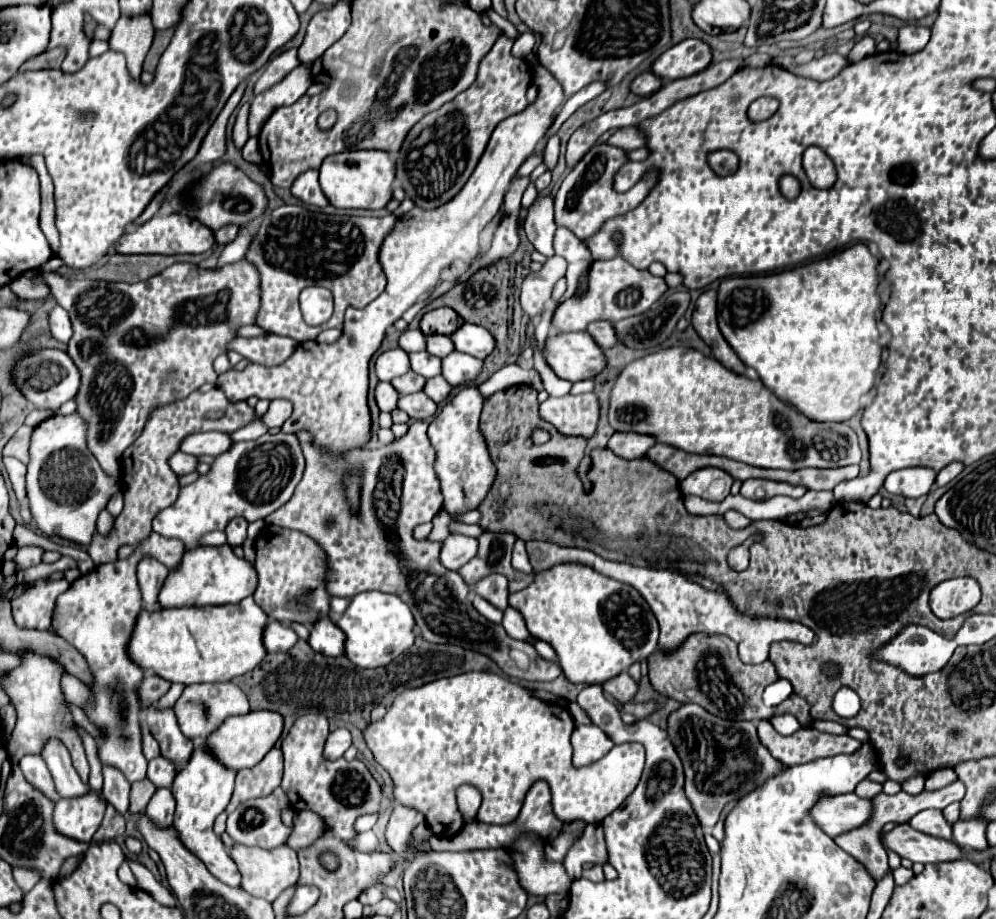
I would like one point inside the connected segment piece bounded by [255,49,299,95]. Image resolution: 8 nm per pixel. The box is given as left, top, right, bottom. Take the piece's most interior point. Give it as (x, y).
(279, 67)

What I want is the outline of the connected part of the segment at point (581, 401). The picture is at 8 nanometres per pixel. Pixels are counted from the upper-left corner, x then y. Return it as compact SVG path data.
M593 393L565 395L559 399L549 397L539 405L539 415L563 435L579 435L589 439L597 429L599 403Z

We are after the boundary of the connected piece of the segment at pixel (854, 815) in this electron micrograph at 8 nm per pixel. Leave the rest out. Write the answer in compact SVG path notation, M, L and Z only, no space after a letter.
M855 793L823 797L811 809L815 823L831 837L853 831L865 825L873 815L871 799L861 799Z

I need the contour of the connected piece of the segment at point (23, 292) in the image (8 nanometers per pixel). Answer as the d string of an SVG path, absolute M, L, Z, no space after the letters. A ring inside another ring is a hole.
M20 275L15 278L15 281L11 281L9 286L19 299L42 299L50 295L49 287L43 283L42 279L35 279L32 282Z

